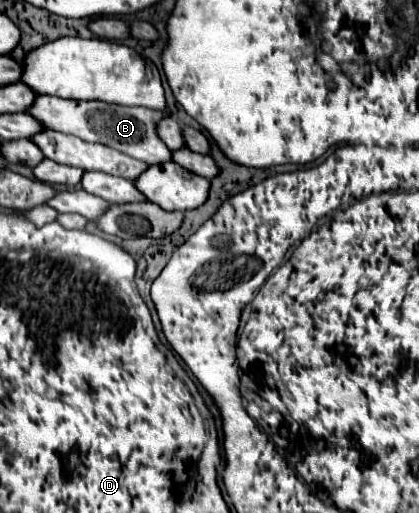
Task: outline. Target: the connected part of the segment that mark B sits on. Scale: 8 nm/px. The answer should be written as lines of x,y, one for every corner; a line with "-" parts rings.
39,95
27,113
35,115
35,119
41,119
41,123
47,129
61,131
61,133
73,133
91,143
103,143
129,157
145,161
149,165
173,161
171,149
165,147
165,143
161,143
157,135
159,121
171,117
169,107
165,111
153,111
145,107
109,105
103,101
71,101
71,99
51,97
51,95

